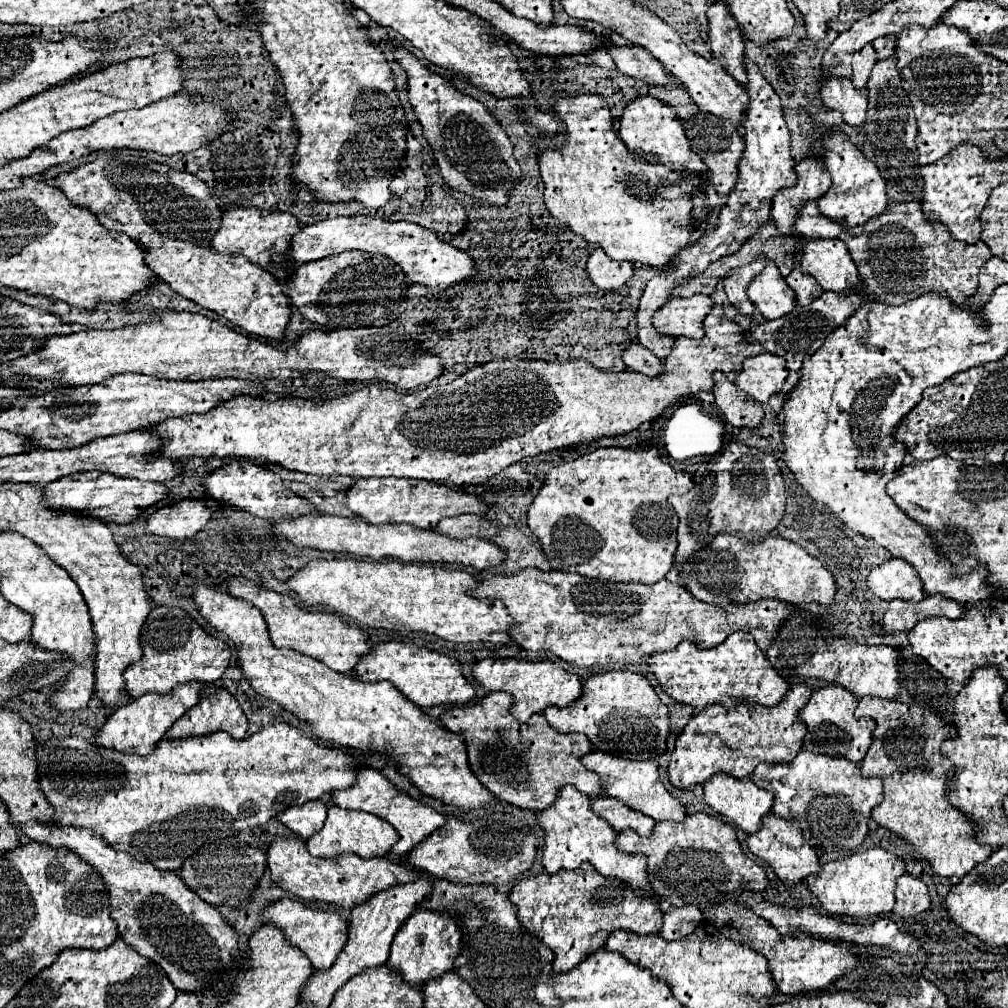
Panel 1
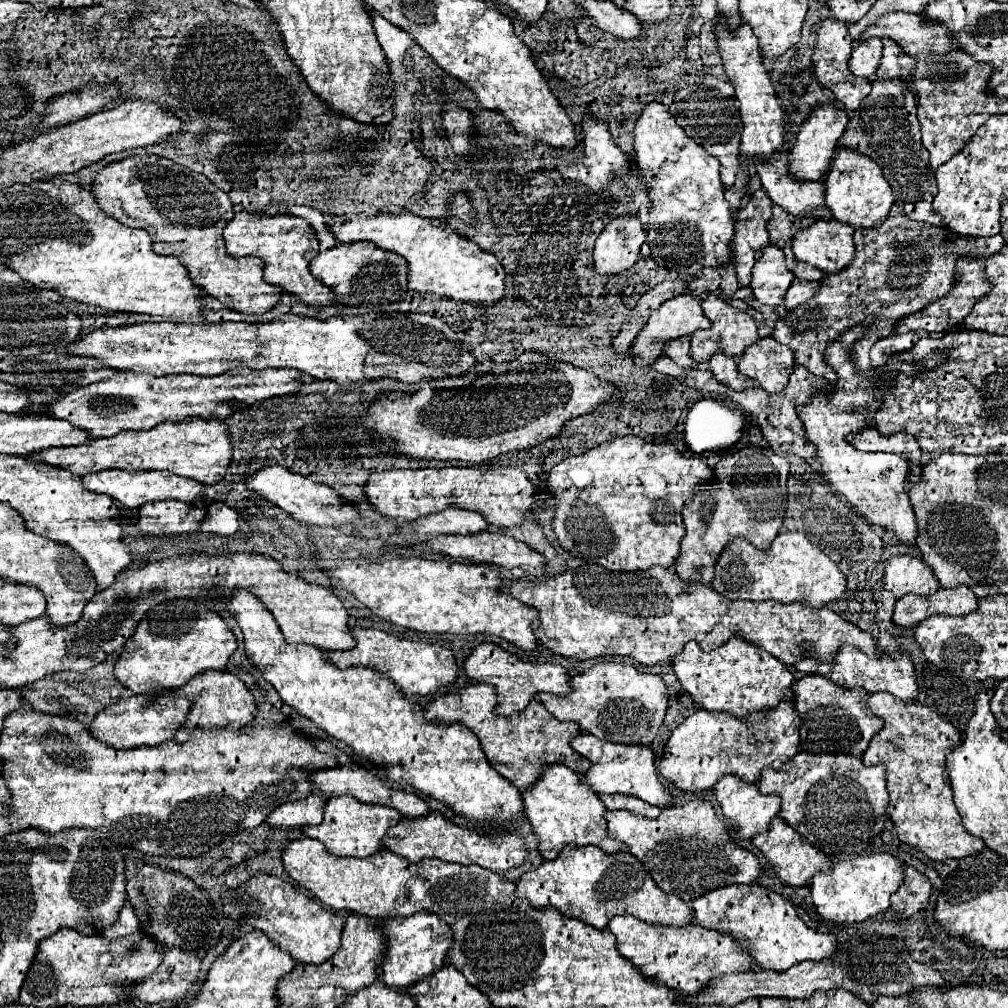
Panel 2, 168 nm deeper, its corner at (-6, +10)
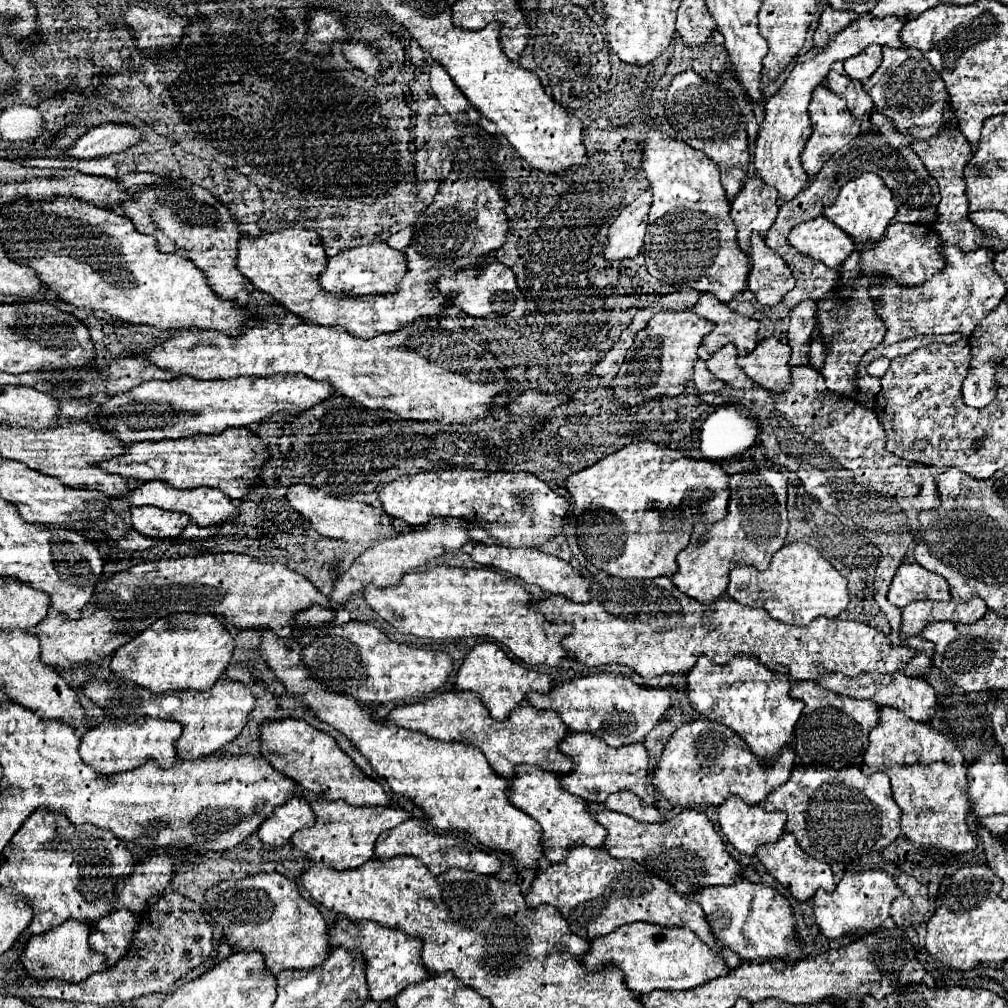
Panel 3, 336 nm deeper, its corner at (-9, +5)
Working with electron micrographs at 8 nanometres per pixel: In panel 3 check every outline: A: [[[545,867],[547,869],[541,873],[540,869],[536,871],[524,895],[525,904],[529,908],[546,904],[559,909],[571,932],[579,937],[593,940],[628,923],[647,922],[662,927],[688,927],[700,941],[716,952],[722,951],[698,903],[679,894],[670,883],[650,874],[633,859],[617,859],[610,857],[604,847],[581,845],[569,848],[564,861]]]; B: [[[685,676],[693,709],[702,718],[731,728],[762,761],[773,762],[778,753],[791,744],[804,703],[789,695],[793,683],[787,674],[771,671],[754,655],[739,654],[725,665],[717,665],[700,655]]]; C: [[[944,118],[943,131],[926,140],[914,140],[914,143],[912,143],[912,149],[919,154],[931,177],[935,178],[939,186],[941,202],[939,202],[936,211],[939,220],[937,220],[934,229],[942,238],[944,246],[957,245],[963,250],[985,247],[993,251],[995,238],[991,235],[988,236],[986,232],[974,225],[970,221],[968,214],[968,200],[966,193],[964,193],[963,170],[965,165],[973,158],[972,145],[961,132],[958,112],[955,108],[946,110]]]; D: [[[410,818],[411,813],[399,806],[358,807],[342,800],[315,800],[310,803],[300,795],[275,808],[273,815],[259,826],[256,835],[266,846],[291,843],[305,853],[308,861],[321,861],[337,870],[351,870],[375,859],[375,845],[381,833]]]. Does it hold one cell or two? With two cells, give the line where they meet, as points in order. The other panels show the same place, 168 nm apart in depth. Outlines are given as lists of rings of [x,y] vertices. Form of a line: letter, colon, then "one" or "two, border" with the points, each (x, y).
A: one
B: one
C: one
D: two, border (310, 803), (315, 818), (314, 823), (309, 827), (299, 828), (290, 837), (290, 842)

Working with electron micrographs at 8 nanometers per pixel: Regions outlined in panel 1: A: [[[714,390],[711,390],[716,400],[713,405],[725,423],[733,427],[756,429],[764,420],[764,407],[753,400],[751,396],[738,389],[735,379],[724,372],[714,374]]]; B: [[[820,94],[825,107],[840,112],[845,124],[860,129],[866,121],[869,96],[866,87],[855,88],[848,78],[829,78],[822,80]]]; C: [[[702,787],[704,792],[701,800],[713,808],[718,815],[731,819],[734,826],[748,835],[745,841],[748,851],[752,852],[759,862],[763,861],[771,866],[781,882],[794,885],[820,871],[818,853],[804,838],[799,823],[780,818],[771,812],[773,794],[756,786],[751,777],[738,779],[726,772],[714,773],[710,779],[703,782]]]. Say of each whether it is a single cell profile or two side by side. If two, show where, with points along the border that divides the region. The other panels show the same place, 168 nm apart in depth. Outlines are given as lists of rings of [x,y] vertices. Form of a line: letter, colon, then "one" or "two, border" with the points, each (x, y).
A: one
B: one
C: two, border (770, 812), (761, 818), (759, 827), (748, 835)

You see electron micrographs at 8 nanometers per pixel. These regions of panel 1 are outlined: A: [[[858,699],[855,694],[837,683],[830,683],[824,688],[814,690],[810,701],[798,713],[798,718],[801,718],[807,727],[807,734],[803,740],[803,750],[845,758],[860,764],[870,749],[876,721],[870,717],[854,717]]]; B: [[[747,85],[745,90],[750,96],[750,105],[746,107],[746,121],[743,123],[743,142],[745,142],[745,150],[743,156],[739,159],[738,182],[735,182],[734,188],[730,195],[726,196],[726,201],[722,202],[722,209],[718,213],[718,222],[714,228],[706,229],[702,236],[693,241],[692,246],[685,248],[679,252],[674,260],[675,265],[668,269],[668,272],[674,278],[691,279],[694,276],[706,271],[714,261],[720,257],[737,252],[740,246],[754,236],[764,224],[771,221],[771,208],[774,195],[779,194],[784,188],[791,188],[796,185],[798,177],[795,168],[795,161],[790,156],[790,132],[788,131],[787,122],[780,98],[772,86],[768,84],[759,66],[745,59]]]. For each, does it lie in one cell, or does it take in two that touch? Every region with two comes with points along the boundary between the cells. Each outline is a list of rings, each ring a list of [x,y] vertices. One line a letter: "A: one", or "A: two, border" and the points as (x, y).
A: one
B: one

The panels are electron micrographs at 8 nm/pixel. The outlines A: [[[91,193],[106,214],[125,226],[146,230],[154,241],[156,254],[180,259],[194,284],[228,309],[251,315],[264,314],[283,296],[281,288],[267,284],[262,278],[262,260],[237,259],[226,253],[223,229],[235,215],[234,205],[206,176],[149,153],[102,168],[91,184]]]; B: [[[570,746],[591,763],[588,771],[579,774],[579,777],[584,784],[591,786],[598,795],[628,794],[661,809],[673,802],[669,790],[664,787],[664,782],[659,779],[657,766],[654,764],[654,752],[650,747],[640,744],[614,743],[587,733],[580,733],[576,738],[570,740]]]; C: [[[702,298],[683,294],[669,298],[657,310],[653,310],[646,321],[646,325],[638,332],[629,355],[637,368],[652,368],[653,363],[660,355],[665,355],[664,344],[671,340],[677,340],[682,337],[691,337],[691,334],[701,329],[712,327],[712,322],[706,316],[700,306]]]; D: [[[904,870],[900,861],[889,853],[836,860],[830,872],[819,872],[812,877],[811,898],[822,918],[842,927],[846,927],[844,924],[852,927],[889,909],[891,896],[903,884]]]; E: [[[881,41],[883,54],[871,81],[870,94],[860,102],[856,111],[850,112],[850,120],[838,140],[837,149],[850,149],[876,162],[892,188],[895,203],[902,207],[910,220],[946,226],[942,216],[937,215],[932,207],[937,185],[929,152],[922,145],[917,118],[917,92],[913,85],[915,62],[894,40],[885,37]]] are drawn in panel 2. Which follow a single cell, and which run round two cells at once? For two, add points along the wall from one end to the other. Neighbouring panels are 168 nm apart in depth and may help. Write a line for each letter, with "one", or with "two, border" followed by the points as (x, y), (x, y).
A: one
B: one
C: one
D: one
E: two, border (874, 78), (897, 78), (915, 96)

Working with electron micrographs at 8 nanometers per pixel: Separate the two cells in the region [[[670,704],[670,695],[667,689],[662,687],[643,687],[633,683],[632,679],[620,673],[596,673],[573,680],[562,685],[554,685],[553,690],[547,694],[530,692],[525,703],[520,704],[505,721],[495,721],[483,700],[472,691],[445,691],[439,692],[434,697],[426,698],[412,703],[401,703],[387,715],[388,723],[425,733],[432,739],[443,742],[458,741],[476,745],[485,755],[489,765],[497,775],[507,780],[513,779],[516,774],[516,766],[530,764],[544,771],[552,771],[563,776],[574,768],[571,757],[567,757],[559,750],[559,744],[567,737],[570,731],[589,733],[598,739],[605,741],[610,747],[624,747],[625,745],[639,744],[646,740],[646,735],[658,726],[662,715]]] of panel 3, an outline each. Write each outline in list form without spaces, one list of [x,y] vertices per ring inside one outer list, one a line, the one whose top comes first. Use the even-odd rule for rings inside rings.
[[[598,672],[554,685],[547,694],[530,692],[525,703],[536,709],[553,710],[570,731],[589,733],[610,747],[617,748],[643,743],[646,735],[658,726],[667,711],[670,695],[666,688],[637,685],[625,674]]]
[[[445,691],[434,697],[412,703],[401,703],[387,715],[388,723],[425,733],[432,739],[443,742],[458,741],[476,745],[485,755],[489,765],[497,775],[507,780],[513,779],[516,766],[530,764],[544,771],[552,771],[563,776],[574,768],[571,757],[559,750],[559,744],[570,733],[562,723],[559,714],[549,709],[536,709],[531,704],[522,703],[505,721],[495,721],[483,700],[472,691]]]

